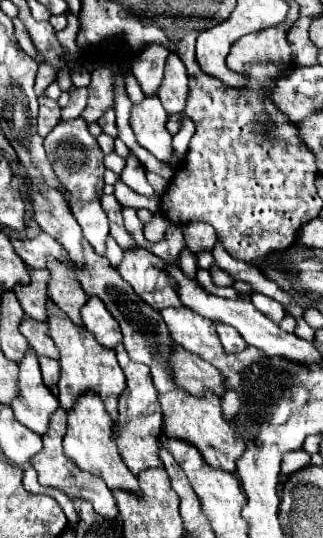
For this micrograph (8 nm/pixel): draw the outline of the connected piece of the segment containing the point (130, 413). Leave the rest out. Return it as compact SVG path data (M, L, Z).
M122 344L116 346L114 350L118 354L120 368L126 374L126 390L122 392L120 404L118 404L120 416L118 416L118 422L114 424L116 442L118 442L118 450L120 450L124 464L132 470L132 474L138 476L140 472L148 468L162 468L162 462L158 458L158 438L162 434L162 410L158 402L158 392L152 386L148 366L130 360Z

